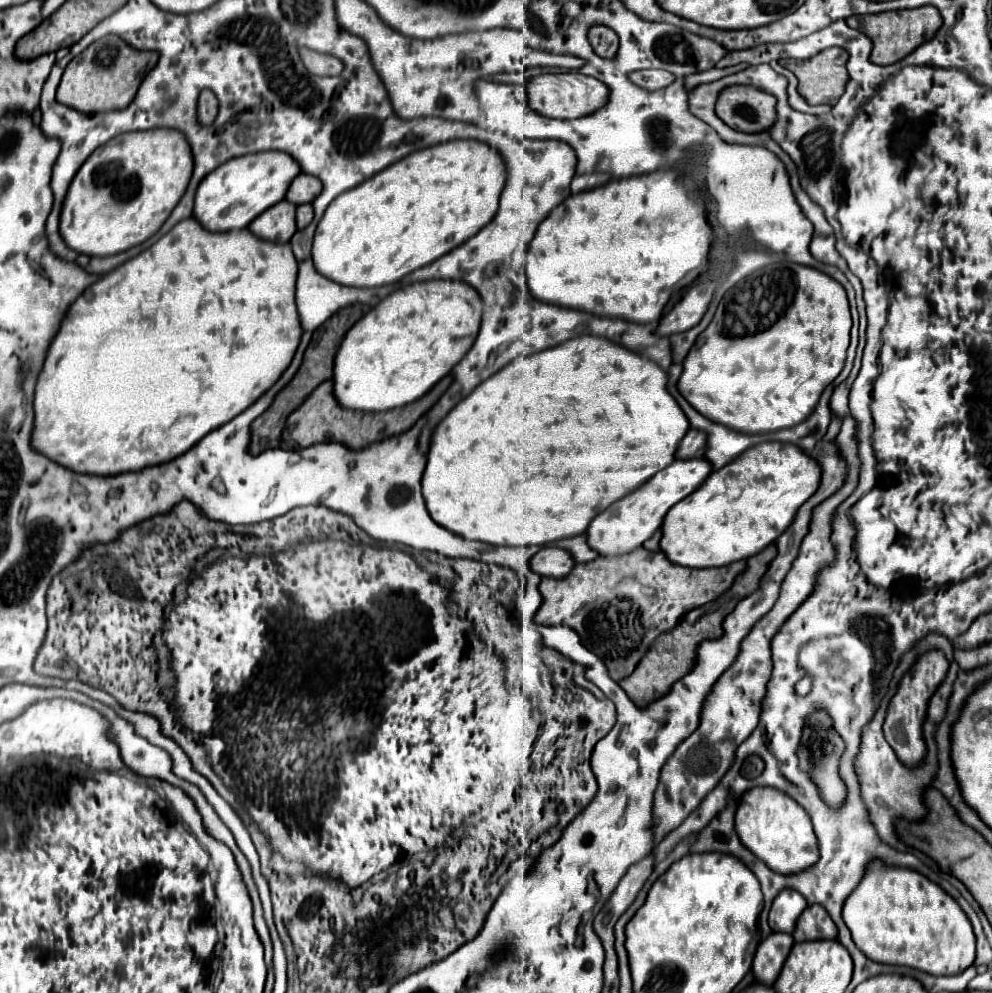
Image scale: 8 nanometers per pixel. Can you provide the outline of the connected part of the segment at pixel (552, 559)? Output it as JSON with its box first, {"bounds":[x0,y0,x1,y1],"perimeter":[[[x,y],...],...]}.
{"bounds":[531,546,575,578],"perimeter":[[[547,546],[541,548],[533,558],[531,558],[531,570],[535,570],[541,576],[551,576],[551,578],[561,578],[567,576],[575,568],[575,558],[557,546]]]}

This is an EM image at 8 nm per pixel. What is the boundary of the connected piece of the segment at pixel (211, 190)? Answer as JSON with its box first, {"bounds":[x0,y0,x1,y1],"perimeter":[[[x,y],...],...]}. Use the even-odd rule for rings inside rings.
{"bounds":[193,150,299,232],"perimeter":[[[277,150],[231,158],[231,162],[217,166],[217,170],[207,174],[199,184],[193,216],[211,232],[247,228],[261,212],[285,198],[289,184],[299,172],[299,162],[289,154],[279,154]]]}

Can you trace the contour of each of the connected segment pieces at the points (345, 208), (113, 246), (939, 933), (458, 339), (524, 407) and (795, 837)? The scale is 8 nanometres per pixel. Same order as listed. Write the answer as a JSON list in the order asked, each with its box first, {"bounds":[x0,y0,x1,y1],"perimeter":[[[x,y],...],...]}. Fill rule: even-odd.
[{"bounds":[313,140,505,286],"perimeter":[[[453,140],[407,154],[327,206],[313,240],[315,268],[343,286],[393,284],[489,224],[499,208],[505,180],[501,154],[479,140]]]},{"bounds":[59,128,193,256],"perimeter":[[[151,128],[119,134],[111,142],[99,146],[75,174],[67,198],[63,202],[59,230],[69,248],[87,256],[111,256],[129,250],[151,238],[181,200],[193,174],[193,154],[187,138],[173,128]]]},{"bounds":[843,862,975,976],"perimeter":[[[873,862],[843,906],[855,946],[873,962],[909,966],[933,976],[953,976],[975,960],[975,934],[959,904],[923,874]]]},{"bounds":[335,282,483,410],"perimeter":[[[415,282],[395,290],[347,334],[335,356],[335,398],[351,410],[391,410],[429,392],[473,346],[483,302],[467,282]]]},{"bounds":[423,336,689,546],"perimeter":[[[583,336],[567,340],[555,348],[547,348],[543,352],[531,356],[517,356],[497,374],[481,382],[465,400],[461,400],[437,426],[433,434],[433,444],[427,454],[427,468],[423,474],[423,494],[427,502],[427,510],[435,522],[443,528],[467,538],[479,540],[493,546],[543,546],[549,542],[557,542],[561,538],[583,534],[589,522],[607,506],[621,500],[623,496],[637,490],[659,470],[667,468],[675,460],[675,450],[687,434],[689,420],[685,412],[679,408],[675,398],[667,392],[669,374],[655,366],[649,358],[639,358],[639,354],[631,354],[631,350],[623,350],[623,346],[615,346],[615,342],[595,336]]]},{"bounds":[735,788,819,874],"perimeter":[[[755,788],[745,792],[735,814],[735,828],[743,846],[777,874],[799,874],[819,860],[819,844],[807,812],[779,790]]]}]

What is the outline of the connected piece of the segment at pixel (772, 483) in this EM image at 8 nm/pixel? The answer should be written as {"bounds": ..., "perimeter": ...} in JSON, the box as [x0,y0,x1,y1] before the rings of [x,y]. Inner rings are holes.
{"bounds":[661,442,823,568],"perimeter":[[[763,442],[751,446],[721,470],[715,470],[695,494],[689,494],[689,498],[683,498],[683,502],[677,502],[667,512],[661,526],[661,550],[673,564],[687,568],[713,568],[751,558],[773,544],[791,526],[799,506],[803,506],[803,502],[807,502],[807,498],[819,488],[821,474],[823,470],[819,468],[819,462],[809,454],[803,454],[799,446],[787,442]]]}

